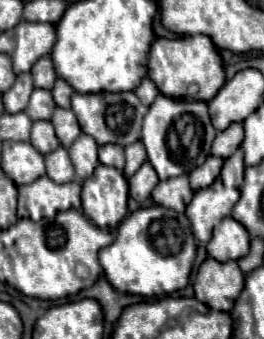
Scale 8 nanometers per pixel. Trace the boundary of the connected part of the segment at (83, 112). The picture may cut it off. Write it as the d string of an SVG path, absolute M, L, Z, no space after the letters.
M74 92L72 110L78 116L80 128L84 134L94 136L98 140L98 146L102 144L118 144L128 146L136 140L140 140L142 120L148 112L148 108L138 100L134 92L98 92L98 94L78 94Z

